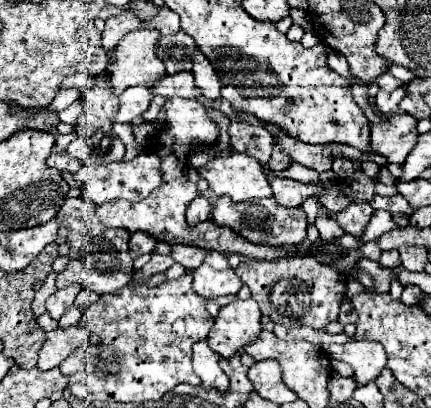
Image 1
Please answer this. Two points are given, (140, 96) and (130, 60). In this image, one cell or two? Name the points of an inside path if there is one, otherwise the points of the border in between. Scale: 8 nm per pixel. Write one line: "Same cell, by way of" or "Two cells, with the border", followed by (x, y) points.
Two cells, with the border (119, 97), (128, 88), (154, 82)

